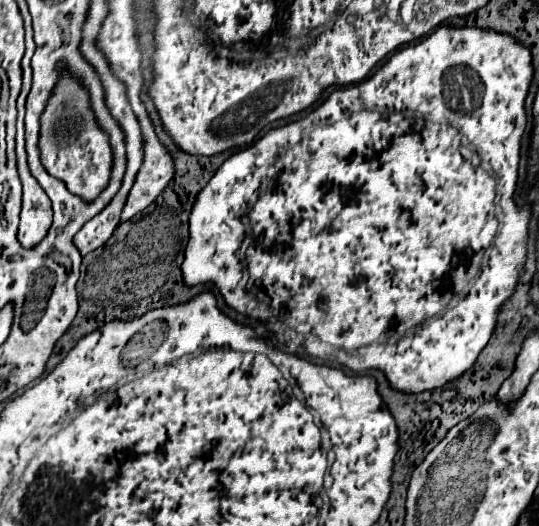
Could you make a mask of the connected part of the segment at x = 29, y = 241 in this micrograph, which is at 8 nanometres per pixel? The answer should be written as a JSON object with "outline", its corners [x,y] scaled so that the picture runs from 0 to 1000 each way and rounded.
{"outline":[[[65,361],[65,369],[46,373],[46,392],[39,399],[39,426],[32,445],[35,460],[46,471],[65,471],[95,433],[95,411],[83,411],[83,403],[76,403],[83,395],[95,399],[95,384],[87,384],[83,392],[83,380],[72,380],[80,373],[80,361]]]}

